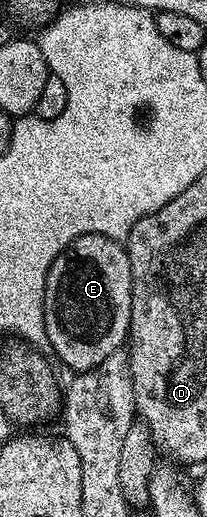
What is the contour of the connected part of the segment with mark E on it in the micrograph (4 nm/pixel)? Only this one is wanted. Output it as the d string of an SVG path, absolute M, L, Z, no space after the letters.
M102 234L79 236L53 261L45 281L45 342L63 365L70 366L70 371L95 368L126 345L131 324L132 286L131 260L126 247L116 238Z

